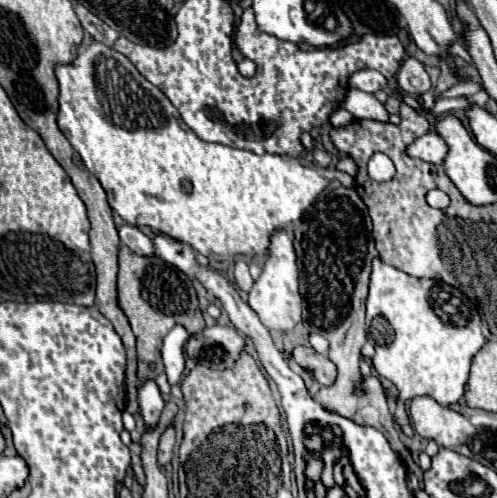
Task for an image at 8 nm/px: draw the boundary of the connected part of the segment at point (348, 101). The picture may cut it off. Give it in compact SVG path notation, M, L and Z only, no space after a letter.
M349 89L345 101L341 103L355 119L373 119L373 121L389 121L389 113L383 107L383 103L377 101L375 95L359 91L359 89Z

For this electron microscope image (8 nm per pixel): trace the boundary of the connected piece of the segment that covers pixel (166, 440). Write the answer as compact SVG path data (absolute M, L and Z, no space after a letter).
M169 425L159 439L159 465L167 465L171 461L173 447L175 447L175 427Z

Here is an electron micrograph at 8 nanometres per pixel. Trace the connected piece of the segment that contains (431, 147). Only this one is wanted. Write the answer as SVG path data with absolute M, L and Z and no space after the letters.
M435 129L417 137L411 143L411 147L407 149L407 153L411 153L411 157L423 159L427 163L443 163L447 157L447 151L449 151L447 143L443 141L443 137Z

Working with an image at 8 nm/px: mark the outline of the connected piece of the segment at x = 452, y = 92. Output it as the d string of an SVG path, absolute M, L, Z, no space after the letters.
M463 81L463 83L457 83L457 85L453 85L451 89L447 89L447 91L443 91L441 93L441 97L459 97L459 95L473 95L473 93L477 93L481 87L475 83L475 81Z

